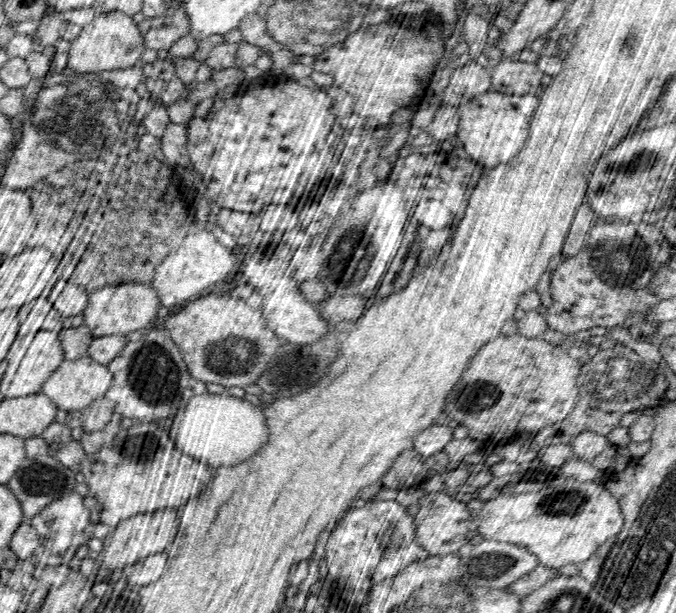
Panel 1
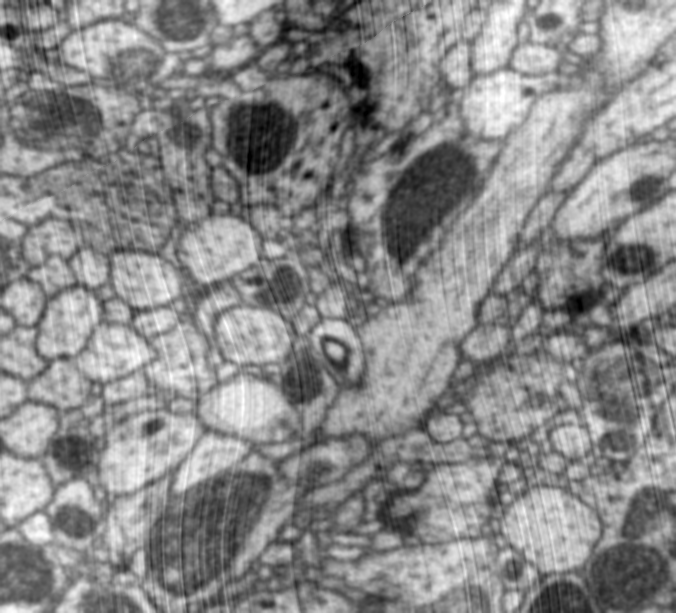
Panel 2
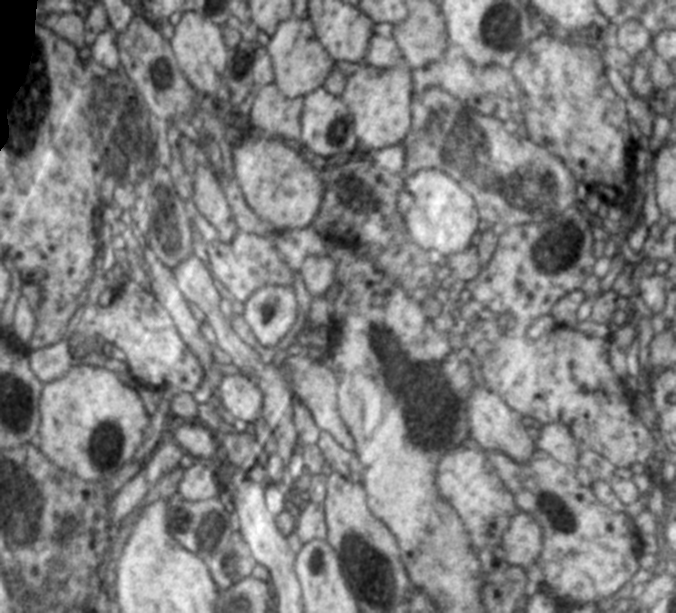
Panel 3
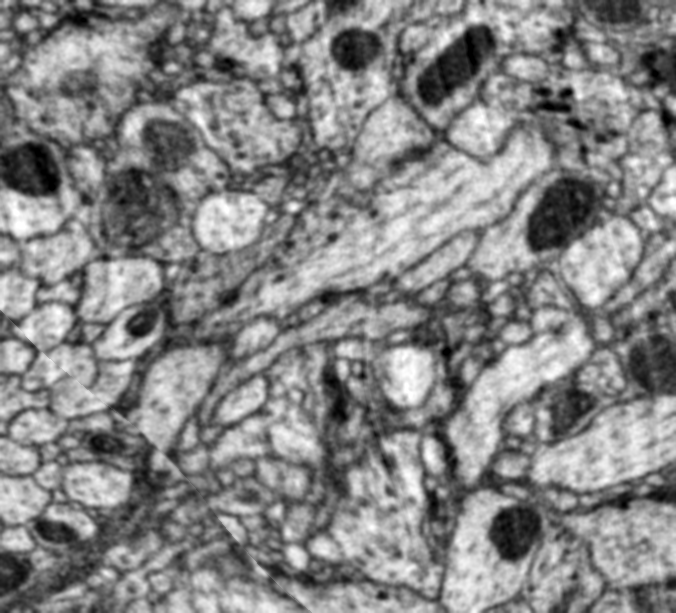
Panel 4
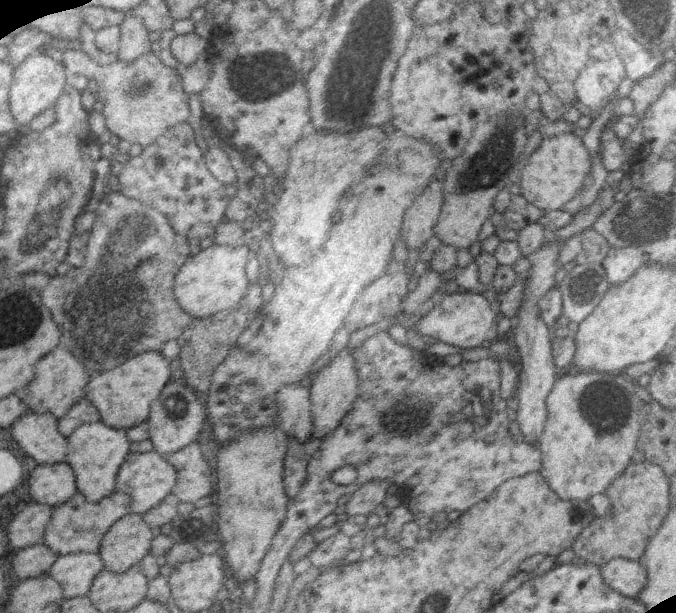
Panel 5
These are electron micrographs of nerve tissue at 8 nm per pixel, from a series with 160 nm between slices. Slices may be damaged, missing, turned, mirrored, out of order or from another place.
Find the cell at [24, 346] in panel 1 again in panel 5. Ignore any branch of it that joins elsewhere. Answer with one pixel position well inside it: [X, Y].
[94, 453]

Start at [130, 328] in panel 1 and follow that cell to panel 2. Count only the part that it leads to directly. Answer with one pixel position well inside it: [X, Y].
[144, 278]

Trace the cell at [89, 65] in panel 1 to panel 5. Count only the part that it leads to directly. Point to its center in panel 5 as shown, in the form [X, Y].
[38, 80]

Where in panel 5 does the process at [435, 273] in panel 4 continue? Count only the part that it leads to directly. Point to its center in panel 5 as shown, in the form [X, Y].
[421, 216]

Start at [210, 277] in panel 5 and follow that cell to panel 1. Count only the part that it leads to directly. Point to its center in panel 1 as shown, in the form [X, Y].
[201, 260]

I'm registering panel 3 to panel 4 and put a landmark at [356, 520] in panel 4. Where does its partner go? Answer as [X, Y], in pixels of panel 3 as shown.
[151, 299]

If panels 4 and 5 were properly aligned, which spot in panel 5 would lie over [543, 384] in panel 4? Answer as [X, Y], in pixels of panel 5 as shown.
[564, 276]

